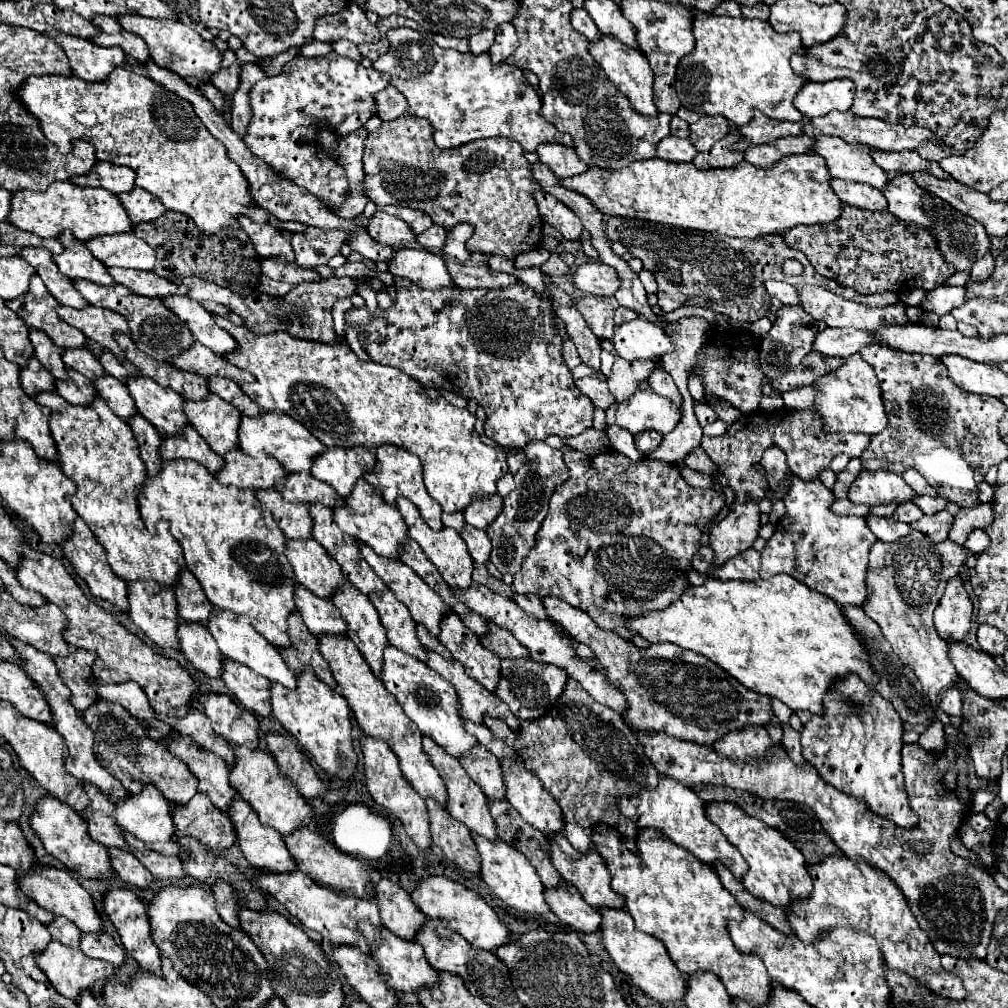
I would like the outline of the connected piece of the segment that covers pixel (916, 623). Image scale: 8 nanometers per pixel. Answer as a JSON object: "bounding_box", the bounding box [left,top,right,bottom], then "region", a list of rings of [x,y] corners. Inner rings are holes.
{"bounding_box":[863,530,971,702],"region":[[[917,530],[911,532],[911,538],[901,538],[895,542],[877,540],[869,548],[869,568],[865,578],[867,600],[863,610],[879,624],[883,636],[903,664],[911,666],[925,694],[933,702],[937,702],[937,696],[959,680],[959,674],[947,654],[949,644],[935,634],[933,610],[945,592],[947,580],[959,574],[967,556],[971,556],[971,552],[963,550],[963,546],[951,540],[933,542]]]}

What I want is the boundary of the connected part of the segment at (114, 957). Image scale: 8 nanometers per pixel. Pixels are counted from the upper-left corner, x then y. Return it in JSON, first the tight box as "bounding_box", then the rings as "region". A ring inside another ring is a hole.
{"bounding_box":[81,932,125,966],"region":[[[107,932],[81,934],[81,950],[89,958],[107,960],[113,966],[123,966],[125,964],[125,950],[121,946],[117,946]]]}

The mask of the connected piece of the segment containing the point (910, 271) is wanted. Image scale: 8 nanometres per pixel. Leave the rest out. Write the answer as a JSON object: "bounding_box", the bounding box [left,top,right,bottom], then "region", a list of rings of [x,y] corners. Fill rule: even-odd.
{"bounding_box":[781,204,957,294],"region":[[[843,204],[841,216],[835,222],[815,224],[815,226],[795,226],[791,230],[785,230],[781,236],[787,242],[787,246],[803,252],[821,276],[833,278],[843,286],[851,286],[859,294],[875,294],[875,292],[887,292],[887,290],[905,292],[913,288],[921,288],[929,292],[945,284],[947,278],[957,272],[955,266],[949,264],[939,252],[935,236],[929,232],[929,228],[917,226],[915,222],[899,222],[899,218],[895,218],[887,210],[863,210],[857,206]]]}

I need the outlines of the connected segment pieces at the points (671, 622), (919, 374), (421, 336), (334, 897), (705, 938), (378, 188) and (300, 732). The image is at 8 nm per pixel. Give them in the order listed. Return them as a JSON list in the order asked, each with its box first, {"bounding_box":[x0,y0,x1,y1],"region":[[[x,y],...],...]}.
[{"bounding_box":[627,574,877,714],"region":[[[787,574],[769,580],[757,578],[749,582],[719,582],[707,578],[703,586],[687,586],[681,598],[669,604],[665,610],[639,614],[627,620],[627,628],[645,638],[649,644],[671,642],[683,650],[697,652],[729,672],[745,688],[767,694],[771,698],[779,698],[791,710],[809,710],[813,714],[823,714],[823,696],[827,694],[829,682],[851,672],[859,674],[871,688],[877,682],[877,674],[871,672],[871,666],[867,662],[867,652],[843,618],[839,604],[819,592],[809,590],[807,586],[803,586],[803,582],[795,582],[795,578]]]},{"bounding_box":[861,346,1007,508],"region":[[[867,346],[867,350],[861,350],[861,358],[875,370],[887,412],[887,426],[879,434],[871,436],[867,450],[861,454],[863,468],[887,470],[899,476],[903,476],[907,468],[915,468],[937,490],[939,496],[963,508],[977,506],[979,502],[975,486],[985,480],[985,474],[991,466],[997,466],[1007,458],[1007,444],[1003,444],[997,434],[997,424],[1007,408],[997,398],[959,390],[951,378],[947,378],[947,368],[939,358],[925,354],[899,354],[897,350],[887,350],[887,346]]]},{"bounding_box":[345,278,593,448],"region":[[[393,278],[393,286],[395,286],[395,300],[391,304],[391,308],[387,310],[375,310],[375,312],[369,312],[367,308],[349,308],[345,312],[345,326],[353,324],[357,326],[359,334],[365,334],[365,340],[367,344],[363,346],[363,350],[371,356],[371,360],[375,360],[377,364],[385,364],[385,366],[393,366],[393,368],[399,368],[403,370],[405,374],[409,374],[411,378],[419,380],[423,386],[427,388],[437,388],[437,390],[447,390],[447,392],[457,392],[459,396],[467,398],[467,396],[475,396],[475,402],[479,406],[483,406],[487,418],[485,418],[485,436],[495,440],[497,444],[501,444],[503,448],[525,448],[529,442],[533,440],[545,440],[547,436],[559,436],[559,438],[571,438],[571,436],[577,436],[581,434],[583,430],[591,428],[591,422],[593,422],[593,402],[581,394],[575,386],[575,380],[569,372],[569,368],[565,366],[565,360],[563,360],[563,338],[559,336],[559,332],[555,330],[555,306],[553,306],[553,294],[549,290],[545,292],[535,292],[533,288],[529,288],[527,284],[521,284],[517,282],[515,286],[507,286],[507,288],[497,288],[497,290],[465,290],[465,288],[457,288],[457,286],[445,286],[445,288],[439,288],[439,290],[423,290],[419,286],[415,286],[413,282],[407,282],[407,278]]]},{"bounding_box":[253,870,381,952],"region":[[[295,870],[295,872],[289,872],[289,874],[259,874],[259,876],[255,876],[253,886],[257,890],[263,890],[263,892],[269,892],[271,896],[275,896],[295,918],[299,918],[299,922],[305,928],[319,932],[325,940],[329,940],[333,944],[357,946],[363,952],[371,952],[363,934],[357,930],[357,922],[359,920],[371,920],[373,926],[381,926],[381,918],[379,918],[379,912],[377,912],[379,908],[377,908],[375,902],[335,894],[333,890],[327,890],[327,888],[315,884],[301,870]]]},{"bounding_box":[591,824,771,1004],"region":[[[595,824],[591,840],[605,858],[611,872],[611,888],[625,898],[625,910],[633,916],[637,930],[661,940],[681,974],[691,976],[697,970],[709,970],[721,978],[731,996],[751,1004],[767,1002],[771,978],[759,956],[739,952],[727,936],[727,920],[743,918],[743,910],[729,890],[721,886],[711,866],[675,846],[655,828],[637,830],[637,852],[627,850],[621,834],[607,824]]]},{"bounding_box":[363,116,541,258],"region":[[[399,116],[393,122],[383,122],[381,128],[371,132],[365,138],[365,154],[363,154],[363,194],[373,200],[377,206],[393,204],[421,210],[431,216],[431,220],[445,230],[451,230],[455,224],[467,222],[473,226],[473,236],[467,240],[467,252],[485,252],[499,254],[503,258],[517,258],[519,254],[533,250],[541,242],[541,226],[535,200],[531,194],[541,190],[529,170],[529,162],[523,156],[523,148],[519,142],[511,138],[487,138],[467,142],[463,146],[441,150],[433,142],[433,128],[427,120]]]},{"bounding_box":[271,666,357,778],"region":[[[305,666],[305,670],[297,674],[295,690],[287,690],[285,686],[271,684],[271,714],[283,724],[283,728],[289,734],[293,734],[297,738],[297,742],[315,758],[315,762],[327,774],[333,774],[339,778],[351,778],[351,774],[355,772],[355,766],[357,766],[357,754],[355,754],[353,742],[351,742],[351,710],[349,710],[345,698],[337,690],[333,690],[325,682],[321,682],[309,666]]]}]

